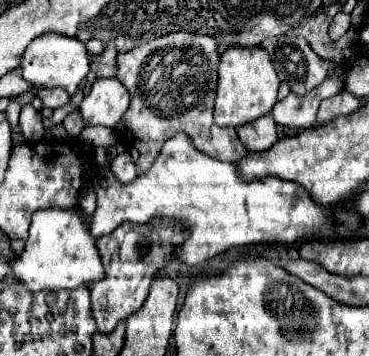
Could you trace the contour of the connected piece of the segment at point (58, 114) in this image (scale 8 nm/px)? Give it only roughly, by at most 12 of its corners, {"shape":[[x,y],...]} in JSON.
{"shape":[[71,104],[61,106],[53,111],[50,119],[41,115],[45,128],[50,129],[62,124],[71,111],[78,109]]}

